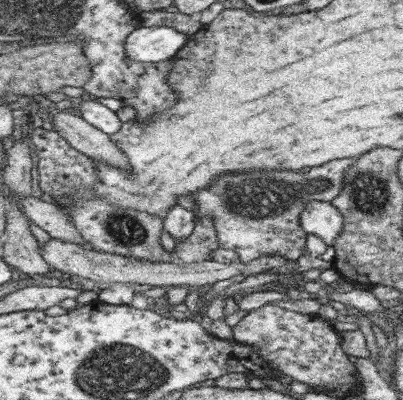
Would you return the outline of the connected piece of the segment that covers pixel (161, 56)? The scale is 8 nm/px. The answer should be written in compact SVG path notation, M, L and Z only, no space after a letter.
M143 25L127 38L127 54L129 58L142 62L174 61L189 39L188 34L175 27Z

